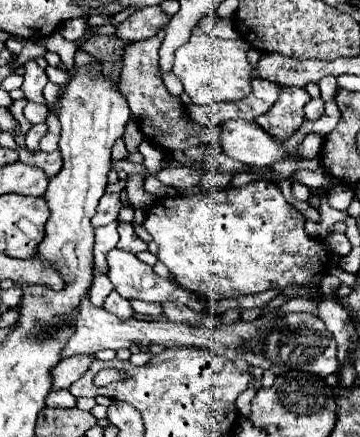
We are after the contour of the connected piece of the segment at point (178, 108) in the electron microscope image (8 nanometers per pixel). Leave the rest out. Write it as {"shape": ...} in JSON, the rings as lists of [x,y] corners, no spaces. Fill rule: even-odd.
{"shape":[[[166,26],[162,30],[158,30],[156,36],[144,38],[140,42],[132,42],[124,48],[122,86],[120,88],[128,100],[128,106],[130,106],[132,114],[140,118],[142,134],[146,134],[148,142],[158,148],[186,150],[190,146],[202,144],[202,138],[204,138],[204,144],[214,144],[220,138],[220,126],[206,128],[196,122],[188,122],[184,116],[182,104],[168,94],[162,78],[158,76],[158,48],[162,44],[164,32],[166,32]]]}

